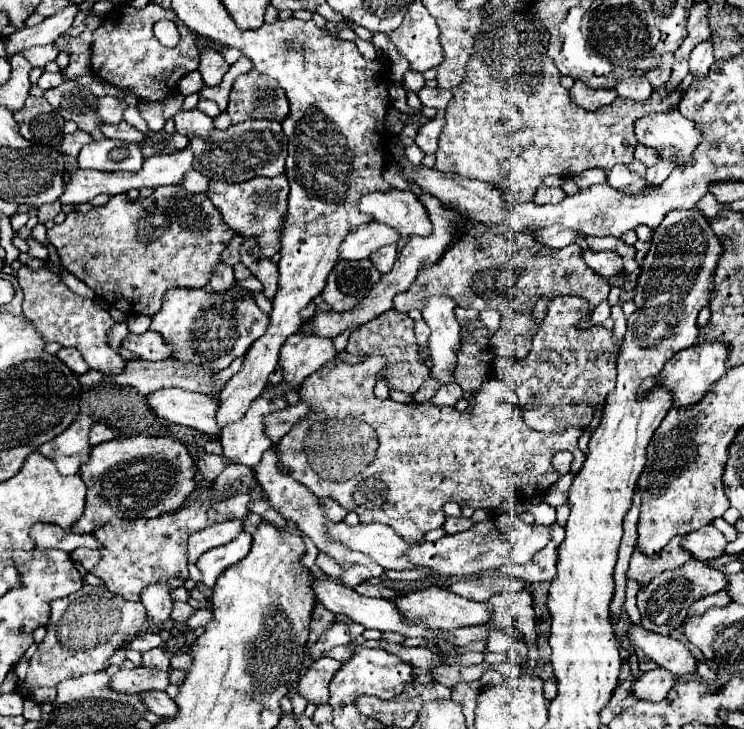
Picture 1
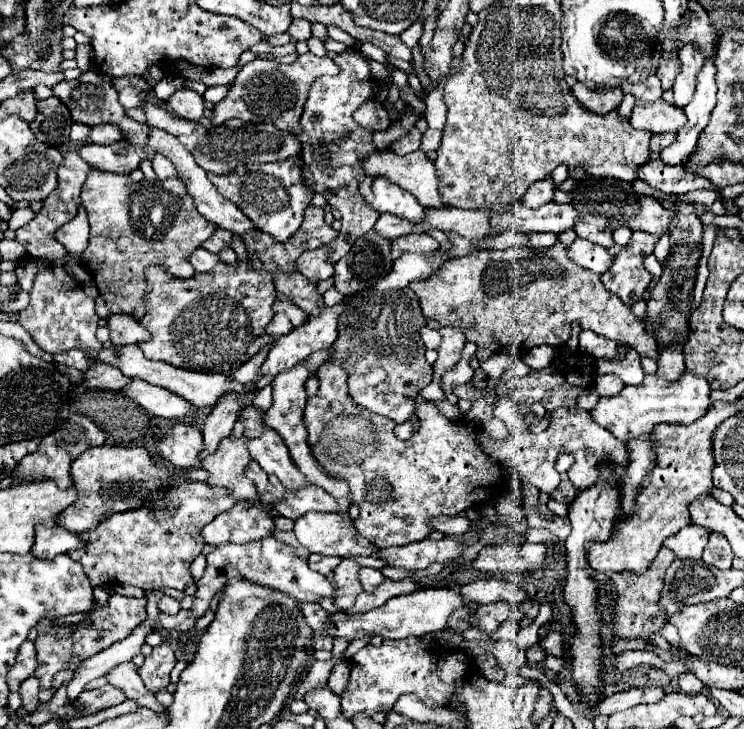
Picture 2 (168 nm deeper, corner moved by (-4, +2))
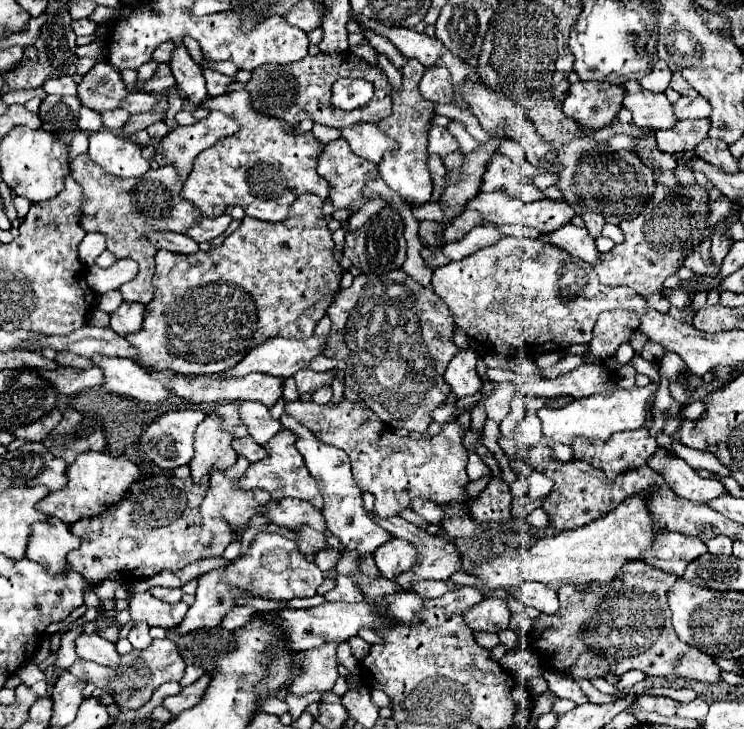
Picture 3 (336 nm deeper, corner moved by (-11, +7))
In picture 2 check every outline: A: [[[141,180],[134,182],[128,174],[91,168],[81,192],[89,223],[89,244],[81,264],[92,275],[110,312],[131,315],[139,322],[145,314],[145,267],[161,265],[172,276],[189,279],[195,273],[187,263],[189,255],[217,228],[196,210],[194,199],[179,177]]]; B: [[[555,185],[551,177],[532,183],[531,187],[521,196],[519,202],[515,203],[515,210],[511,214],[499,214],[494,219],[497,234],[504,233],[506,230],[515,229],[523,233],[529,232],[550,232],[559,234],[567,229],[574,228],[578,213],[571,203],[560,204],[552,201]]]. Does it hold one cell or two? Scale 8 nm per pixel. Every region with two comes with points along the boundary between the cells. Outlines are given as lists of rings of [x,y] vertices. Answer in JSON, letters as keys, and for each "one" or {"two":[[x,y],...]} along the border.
{"A":"one","B":{"two":[[551,201],[535,208],[518,203]]}}

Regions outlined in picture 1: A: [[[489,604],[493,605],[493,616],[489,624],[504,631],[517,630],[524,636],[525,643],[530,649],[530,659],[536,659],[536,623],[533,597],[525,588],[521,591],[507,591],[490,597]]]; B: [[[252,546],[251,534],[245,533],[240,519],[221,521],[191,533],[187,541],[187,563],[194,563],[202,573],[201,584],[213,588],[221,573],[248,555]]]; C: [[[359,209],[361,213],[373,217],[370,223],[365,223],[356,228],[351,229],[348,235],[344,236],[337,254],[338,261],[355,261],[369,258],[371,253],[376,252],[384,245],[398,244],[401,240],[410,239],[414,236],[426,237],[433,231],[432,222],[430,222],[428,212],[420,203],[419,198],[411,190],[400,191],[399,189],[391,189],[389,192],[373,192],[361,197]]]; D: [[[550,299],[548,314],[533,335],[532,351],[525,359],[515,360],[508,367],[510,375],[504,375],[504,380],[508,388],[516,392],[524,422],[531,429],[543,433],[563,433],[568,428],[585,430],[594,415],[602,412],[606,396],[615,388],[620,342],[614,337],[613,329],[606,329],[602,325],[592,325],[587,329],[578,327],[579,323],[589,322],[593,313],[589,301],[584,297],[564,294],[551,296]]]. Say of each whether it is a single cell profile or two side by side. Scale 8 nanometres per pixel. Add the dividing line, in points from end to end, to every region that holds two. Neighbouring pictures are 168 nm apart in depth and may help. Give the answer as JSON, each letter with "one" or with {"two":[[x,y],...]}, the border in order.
{"A":"one","B":{"two":[[242,530],[231,540],[206,551],[194,563]]},"C":{"two":[[373,220],[386,224],[401,239]]},"D":"one"}

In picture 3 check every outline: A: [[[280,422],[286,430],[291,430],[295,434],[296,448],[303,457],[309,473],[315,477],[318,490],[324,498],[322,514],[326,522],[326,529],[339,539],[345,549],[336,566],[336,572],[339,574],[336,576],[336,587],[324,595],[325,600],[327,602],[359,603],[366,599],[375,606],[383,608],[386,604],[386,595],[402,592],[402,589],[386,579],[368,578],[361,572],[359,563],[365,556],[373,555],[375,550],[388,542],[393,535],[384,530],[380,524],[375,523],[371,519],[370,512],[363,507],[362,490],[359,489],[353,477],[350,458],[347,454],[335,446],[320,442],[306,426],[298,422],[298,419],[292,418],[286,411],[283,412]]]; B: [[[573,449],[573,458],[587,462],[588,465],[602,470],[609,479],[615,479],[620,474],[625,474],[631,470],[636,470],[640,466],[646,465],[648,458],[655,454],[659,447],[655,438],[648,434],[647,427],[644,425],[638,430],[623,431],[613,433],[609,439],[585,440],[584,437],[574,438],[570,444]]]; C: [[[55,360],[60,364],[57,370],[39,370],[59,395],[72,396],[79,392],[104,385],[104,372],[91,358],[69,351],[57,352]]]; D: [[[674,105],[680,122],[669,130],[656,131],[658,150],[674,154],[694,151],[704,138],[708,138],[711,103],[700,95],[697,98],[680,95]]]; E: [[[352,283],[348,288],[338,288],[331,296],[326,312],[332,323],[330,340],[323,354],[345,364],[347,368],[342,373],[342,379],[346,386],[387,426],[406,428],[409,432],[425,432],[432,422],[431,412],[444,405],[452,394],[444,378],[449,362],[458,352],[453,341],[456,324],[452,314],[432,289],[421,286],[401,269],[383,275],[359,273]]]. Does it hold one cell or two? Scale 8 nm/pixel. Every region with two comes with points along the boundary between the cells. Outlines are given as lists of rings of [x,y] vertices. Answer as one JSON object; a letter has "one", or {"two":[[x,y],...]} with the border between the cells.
{"A":{"two":[[339,574],[343,573],[349,576],[366,598]]},"B":"one","C":{"two":[[95,364],[86,369],[69,366],[60,367]]},"D":{"two":[[708,117],[693,118],[679,120]]},"E":"one"}

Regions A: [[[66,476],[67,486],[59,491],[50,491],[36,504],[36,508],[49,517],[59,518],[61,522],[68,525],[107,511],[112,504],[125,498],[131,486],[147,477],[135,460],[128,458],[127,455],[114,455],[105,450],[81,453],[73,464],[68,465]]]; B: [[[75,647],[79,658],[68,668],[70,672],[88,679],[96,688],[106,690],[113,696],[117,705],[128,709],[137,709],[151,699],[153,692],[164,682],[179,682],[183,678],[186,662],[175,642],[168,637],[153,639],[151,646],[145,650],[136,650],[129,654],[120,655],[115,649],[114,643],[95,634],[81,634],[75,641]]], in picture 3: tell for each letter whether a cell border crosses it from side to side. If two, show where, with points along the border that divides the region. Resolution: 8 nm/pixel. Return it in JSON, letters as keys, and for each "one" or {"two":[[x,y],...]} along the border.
{"A":"one","B":{"two":[[121,655],[120,661],[115,667],[105,666],[82,658],[78,659]]}}

